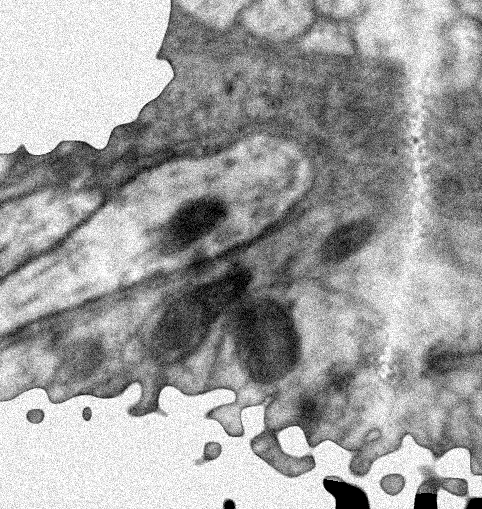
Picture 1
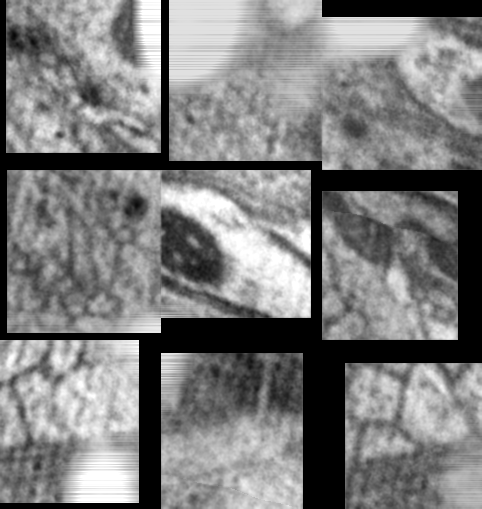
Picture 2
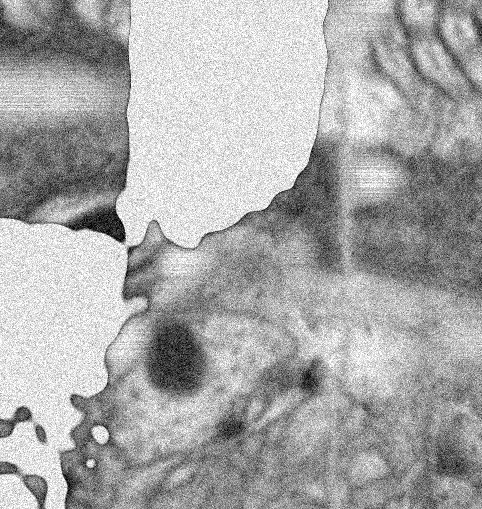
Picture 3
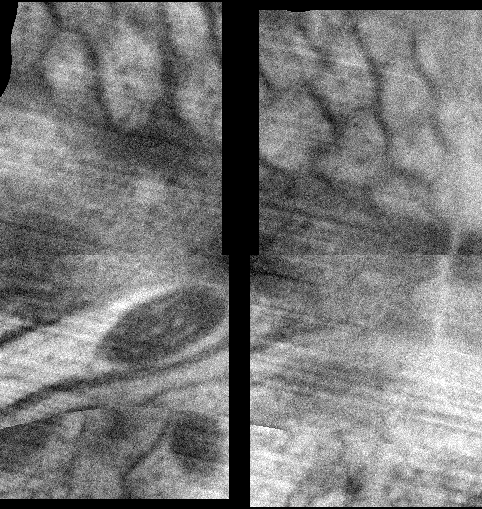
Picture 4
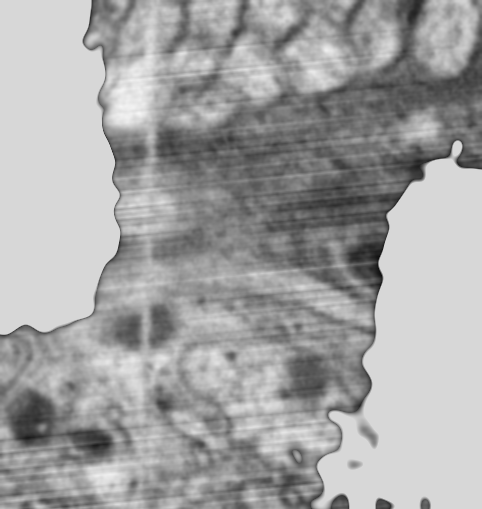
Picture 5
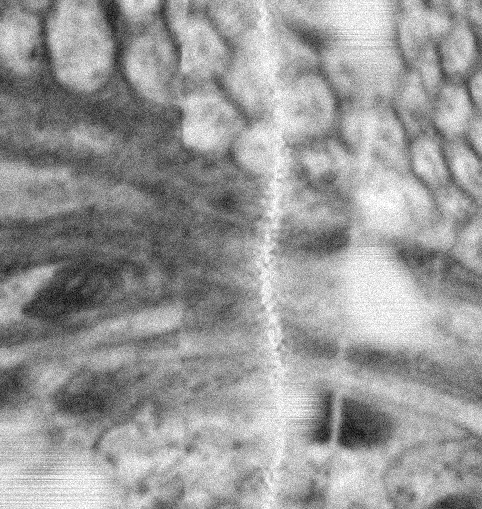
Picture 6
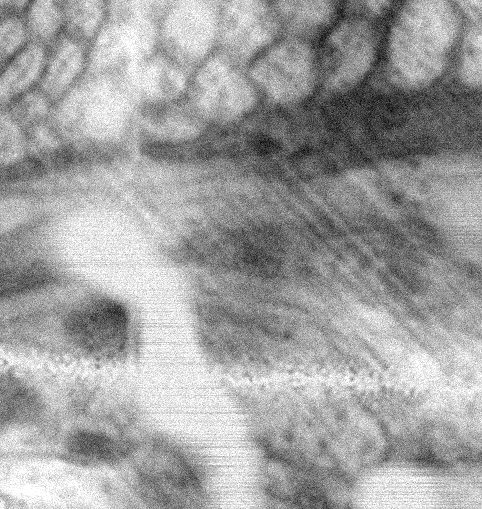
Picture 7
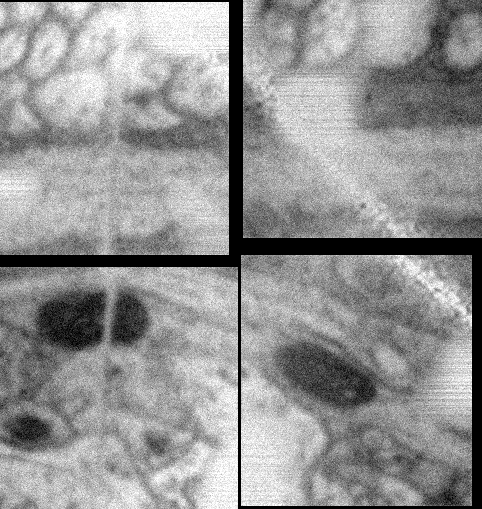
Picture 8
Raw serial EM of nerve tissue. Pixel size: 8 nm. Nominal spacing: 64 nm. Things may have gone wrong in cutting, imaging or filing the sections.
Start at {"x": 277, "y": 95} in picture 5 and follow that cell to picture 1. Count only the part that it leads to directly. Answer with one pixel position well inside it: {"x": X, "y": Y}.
{"x": 282, "y": 10}

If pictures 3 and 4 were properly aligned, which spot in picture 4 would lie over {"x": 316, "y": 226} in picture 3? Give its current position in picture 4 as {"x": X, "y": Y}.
{"x": 410, "y": 288}

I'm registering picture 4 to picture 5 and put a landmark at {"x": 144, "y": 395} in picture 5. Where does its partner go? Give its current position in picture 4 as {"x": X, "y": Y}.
{"x": 374, "y": 482}

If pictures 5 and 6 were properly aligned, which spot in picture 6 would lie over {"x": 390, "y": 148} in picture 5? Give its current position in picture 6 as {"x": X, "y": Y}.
{"x": 117, "y": 160}

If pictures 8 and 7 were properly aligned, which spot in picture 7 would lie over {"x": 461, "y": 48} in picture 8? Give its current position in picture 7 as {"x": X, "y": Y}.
{"x": 475, "y": 70}

